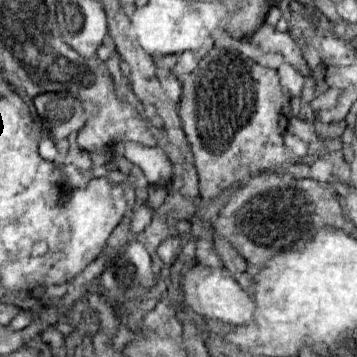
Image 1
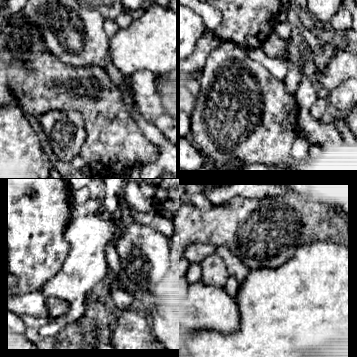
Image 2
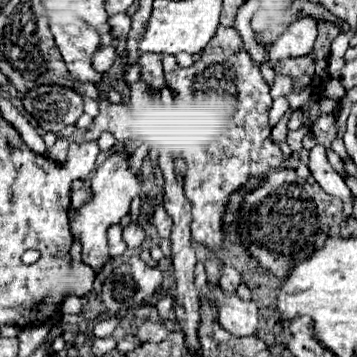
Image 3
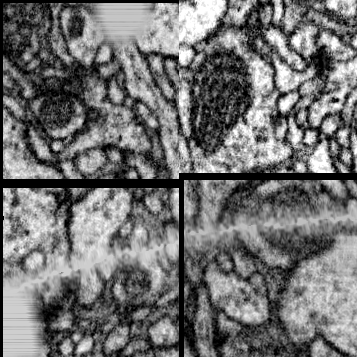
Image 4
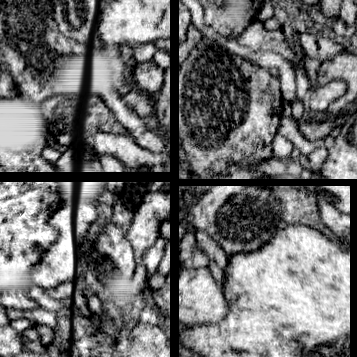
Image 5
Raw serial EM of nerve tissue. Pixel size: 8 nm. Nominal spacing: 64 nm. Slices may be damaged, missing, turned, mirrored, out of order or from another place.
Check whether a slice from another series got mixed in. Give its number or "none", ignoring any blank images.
none

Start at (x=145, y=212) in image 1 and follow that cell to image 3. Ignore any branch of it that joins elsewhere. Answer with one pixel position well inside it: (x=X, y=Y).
(x=134, y=234)

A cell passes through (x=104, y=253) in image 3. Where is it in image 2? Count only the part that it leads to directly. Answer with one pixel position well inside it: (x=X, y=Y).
(x=88, y=237)

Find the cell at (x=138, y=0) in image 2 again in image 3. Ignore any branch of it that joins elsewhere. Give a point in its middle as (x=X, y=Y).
(x=120, y=2)

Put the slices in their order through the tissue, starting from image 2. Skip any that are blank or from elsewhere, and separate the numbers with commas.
2, 5, 1, 4, 3

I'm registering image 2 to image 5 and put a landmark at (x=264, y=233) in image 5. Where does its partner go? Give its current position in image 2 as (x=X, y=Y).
(x=291, y=253)

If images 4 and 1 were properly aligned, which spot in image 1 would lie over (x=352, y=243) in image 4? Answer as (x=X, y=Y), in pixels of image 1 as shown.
(x=341, y=245)

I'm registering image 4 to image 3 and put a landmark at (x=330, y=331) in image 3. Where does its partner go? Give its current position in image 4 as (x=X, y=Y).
(x=349, y=330)

